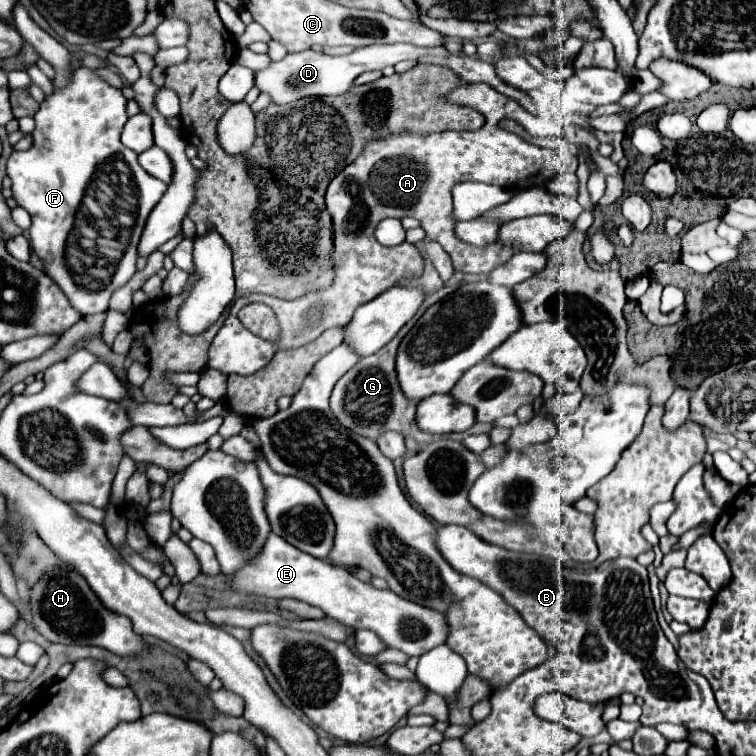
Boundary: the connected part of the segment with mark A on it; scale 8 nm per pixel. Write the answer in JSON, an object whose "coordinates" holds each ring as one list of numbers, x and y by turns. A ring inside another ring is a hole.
{"coordinates":[[472,83,472,85,462,85,456,87,454,91,450,91,448,99,456,105,482,105,482,115,486,117,486,123,482,125,482,129,478,131,456,131,456,133,430,133,430,135,414,135,414,133,394,133,390,135,390,139,378,139,374,143,368,143,366,149,362,151,362,155,358,155,358,159,354,163,350,163,344,171,340,171,328,185,326,191,326,207,334,219,334,267,336,267,336,279,332,283,332,287,318,291,318,293,308,293,300,299,293,301,284,301,275,297,268,297,263,294,251,294,235,301,230,309,229,316,220,331,218,331,212,347,210,347,210,361,208,367,220,369,226,375,236,373,236,375,252,375,258,369,262,369,264,365,270,363,272,355,278,349,296,349,302,347,310,341,314,341,318,335,322,335,326,329,330,327,344,327,350,323,356,307,372,301,376,295,384,293,388,287,394,287,400,279,414,279,422,273,424,261,418,253,418,249,410,243,402,243,396,247,384,247,376,241,374,237,374,229,376,225,384,219,384,217,414,217,418,221,422,221,422,227,426,233,430,233,430,237,434,237,438,233,438,243,444,247,444,251,452,257,452,265,456,271,462,273,490,273,494,267,502,263,506,263,514,253,516,247,504,247,502,243,490,243,486,247,474,247,468,243,462,243,456,235,454,235,454,217,452,217,452,203,448,203,448,191,454,187,454,183,460,181,480,181,480,183,490,183,490,185,498,185,498,187,506,187,506,189,528,189,528,187,546,187,546,183,558,175,558,173,566,173,566,171,574,171,576,163,572,161,572,165,566,161,562,161,552,149,542,149,536,145,530,145,526,141,522,141,520,137,515,136,498,126,500,119,530,119,530,115,510,97,498,93,496,89,492,89,486,83],[252,302,261,302,270,306,274,311,278,321,280,321,280,343,268,343,262,341,259,336,254,335,246,329,237,317,238,311,244,305],[320,305,322,309,322,317,316,325,308,323,308,309]]}

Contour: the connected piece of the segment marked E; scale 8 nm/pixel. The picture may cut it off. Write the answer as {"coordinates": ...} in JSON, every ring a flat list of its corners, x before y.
{"coordinates":[[270,535,260,555,230,579,232,587,238,591,272,599,292,597,320,607,328,617,352,629,372,629,388,647,400,649,410,657,420,657,426,651,446,643,446,635,450,633,446,617,440,615,440,611,422,607,414,601,398,597,392,591,376,589,370,583,362,583,346,569,328,565,322,559,298,551,280,539,280,535]]}

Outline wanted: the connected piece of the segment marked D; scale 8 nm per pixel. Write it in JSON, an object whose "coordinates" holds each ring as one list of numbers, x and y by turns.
{"coordinates":[[394,43,394,45,370,45,352,51,350,55,344,57,330,57,320,51,300,51,300,53,288,53,280,61,272,61,266,69,260,69,254,73,254,85,258,87,260,93,270,95,270,101,276,105,286,105,294,103,302,97,324,97,324,95,342,95,346,93,354,79,372,69,384,69,386,65,396,65,398,61,414,59,418,61,420,57,434,55,434,57,450,57,452,53,446,51,446,47,416,47,412,43]]}

